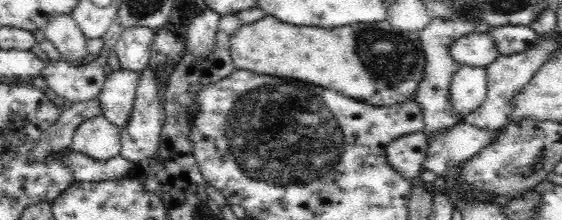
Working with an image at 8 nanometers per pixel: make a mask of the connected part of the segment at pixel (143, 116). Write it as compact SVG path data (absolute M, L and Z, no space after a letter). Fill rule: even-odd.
M148 67L141 73L132 113L130 113L124 129L119 129L121 148L119 156L135 164L143 162L144 159L154 159L160 151L161 131L164 125L163 117L164 113L158 99L156 74Z

